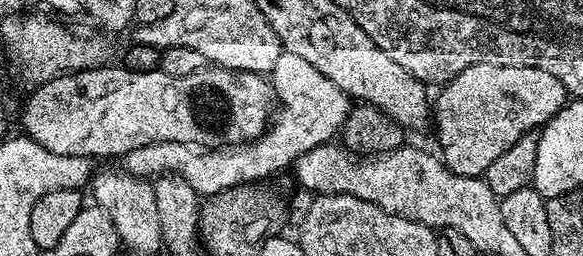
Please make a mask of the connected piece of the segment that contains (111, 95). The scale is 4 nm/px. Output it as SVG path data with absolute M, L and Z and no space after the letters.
M103 64L92 68L91 70L80 70L76 73L62 73L57 75L56 78L52 78L49 82L41 82L39 85L35 87L32 91L33 94L29 96L28 99L24 102L24 111L20 114L20 122L24 125L23 133L27 135L27 137L33 138L35 142L38 144L42 144L42 148L46 148L50 152L54 152L55 154L61 154L62 156L82 156L83 158L91 158L93 160L99 160L99 158L120 158L123 159L130 151L134 148L138 148L139 146L145 146L146 144L150 144L151 142L177 142L178 144L198 144L199 146L207 146L210 150L219 150L221 146L243 146L245 144L251 144L256 141L257 138L260 137L261 134L264 133L265 130L268 129L273 117L274 111L277 109L278 103L276 100L276 91L272 89L271 81L263 74L255 74L253 71L238 71L231 70L228 67L222 67L213 64L207 64L201 67L200 70L196 72L191 72L188 76L178 76L175 78L174 76L167 75L166 72L160 70L159 68L154 69L152 71L130 71L123 64L117 64L117 66L110 66L110 64Z

